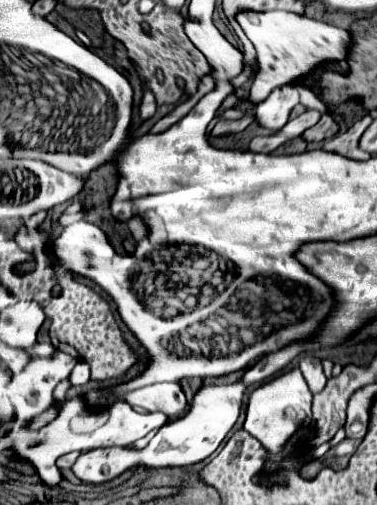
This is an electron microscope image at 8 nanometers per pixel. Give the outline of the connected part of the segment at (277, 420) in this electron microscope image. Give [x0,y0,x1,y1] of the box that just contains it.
[243,368,313,488]

